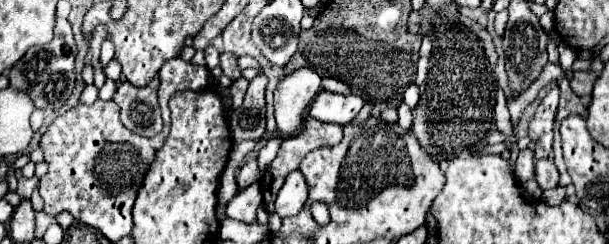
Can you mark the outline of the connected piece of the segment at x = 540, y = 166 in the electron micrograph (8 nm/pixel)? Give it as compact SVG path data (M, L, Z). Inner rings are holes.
M550 158L536 162L536 182L542 190L550 190L558 186L558 170Z

